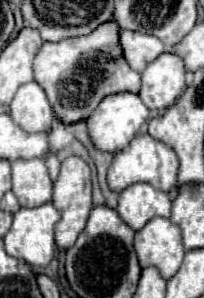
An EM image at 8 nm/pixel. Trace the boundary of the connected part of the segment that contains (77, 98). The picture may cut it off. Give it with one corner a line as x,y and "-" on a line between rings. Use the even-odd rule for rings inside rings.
110,20
86,36
64,38
62,42
44,42
40,52
36,54
34,80
44,88
54,114
64,124
86,120
94,112
94,108
110,94
136,94
140,90
140,74
128,66
122,48
118,46
118,30
120,26
-
88,60
96,60
100,66
92,66

